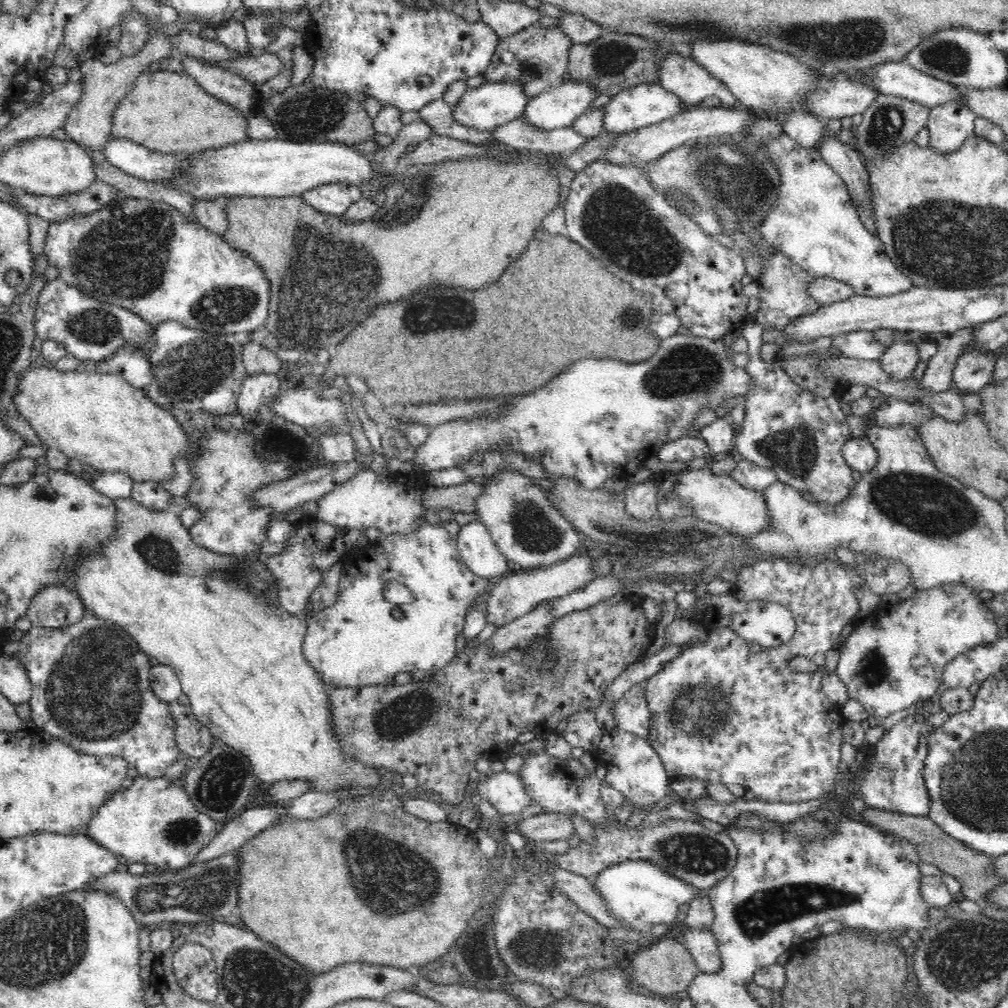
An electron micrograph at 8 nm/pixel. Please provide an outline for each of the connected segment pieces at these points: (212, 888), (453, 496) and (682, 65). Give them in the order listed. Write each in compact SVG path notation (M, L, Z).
M238 850L230 851L208 862L192 864L173 871L157 871L133 875L124 868L109 872L100 878L91 880L81 889L113 892L135 920L142 926L158 922L175 922L178 926L188 923L204 924L214 920L223 920L238 907Z
M468 482L438 488L425 485L422 492L422 505L426 512L439 512L443 508L450 508L453 514L458 512L474 512L478 496L482 496L484 485Z
M679 45L665 46L670 50L659 70L659 83L670 92L674 92L685 107L694 108L710 97L720 99L724 108L738 108L739 103L728 87L698 64L693 58L684 58L679 54Z

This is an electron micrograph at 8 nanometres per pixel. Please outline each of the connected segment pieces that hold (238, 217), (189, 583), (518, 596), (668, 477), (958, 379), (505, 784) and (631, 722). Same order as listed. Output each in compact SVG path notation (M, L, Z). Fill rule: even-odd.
M518 152L519 160L514 163L496 161L492 156L472 161L449 161L441 164L420 164L401 168L398 182L394 186L385 188L386 201L373 214L373 217L357 223L346 223L346 219L336 215L329 215L312 208L301 196L289 197L234 197L225 202L226 216L228 219L227 232L224 235L226 243L232 248L247 254L265 272L270 287L270 302L268 316L264 326L268 328L278 342L280 349L303 349L304 353L312 348L334 348L340 344L346 336L362 322L374 308L388 302L398 302L406 296L412 296L414 292L420 292L424 288L432 286L452 286L452 288L466 288L466 290L478 290L486 284L494 284L502 276L502 272L508 268L512 260L516 260L522 250L526 248L528 240L534 236L534 232L541 229L542 219L558 204L559 180L555 166L548 162L548 158L534 152Z
M130 498L114 499L116 505L116 530L108 538L104 550L94 550L88 556L84 556L80 566L72 566L71 580L68 586L78 592L80 599L86 610L91 612L101 620L110 621L122 627L138 647L155 664L168 665L174 669L184 694L184 700L192 707L194 715L200 723L204 724L216 739L225 742L230 748L241 752L252 765L254 774L258 778L259 786L262 788L270 787L276 782L284 780L307 780L312 791L332 792L332 790L346 790L351 795L358 793L372 792L386 786L378 769L362 763L362 761L346 755L342 751L342 745L338 743L333 729L333 715L328 703L330 691L324 691L326 685L322 681L322 675L306 661L303 656L303 645L306 630L308 627L307 619L304 615L296 616L290 612L284 612L284 608L279 604L279 589L277 581L268 569L265 562L260 563L254 555L221 555L204 547L199 547L191 537L189 529L180 521L177 509L171 508L162 511L152 511L144 508L138 501Z
M574 554L556 564L532 570L512 569L508 576L497 580L491 589L486 608L489 624L502 627L513 624L514 620L528 614L532 608L538 608L546 600L568 596L574 590L580 590L597 579L596 565L590 558L580 558Z
M704 466L700 469L694 469L689 471L680 471L678 475L675 475L672 471L663 471L661 473L653 473L653 481L658 487L659 498L668 498L675 494L683 504L687 504L693 508L693 516L701 518L706 522L711 522L725 528L732 534L738 534L742 537L748 535L755 535L761 530L769 527L769 514L767 513L766 501L762 490L750 490L744 488L741 484L738 484L731 475L718 475L710 471L710 466Z
M968 350L962 353L953 370L953 382L961 391L978 393L986 385L992 383L998 359L993 352L980 352Z
M501 771L490 772L488 780L476 788L480 797L485 797L501 814L518 814L531 805L531 798L518 774Z
M639 682L622 695L614 705L618 727L648 740L651 711L645 695L646 683Z

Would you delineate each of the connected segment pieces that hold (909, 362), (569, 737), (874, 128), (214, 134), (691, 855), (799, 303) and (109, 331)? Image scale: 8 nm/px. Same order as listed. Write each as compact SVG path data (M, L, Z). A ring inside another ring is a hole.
M917 337L916 341L913 342L907 342L902 338L891 344L878 361L884 372L890 375L890 379L894 381L909 379L913 374L912 372L914 372L914 368L920 362Z
M584 708L568 718L567 728L562 735L572 747L593 752L602 740L603 731L595 714Z
M879 93L876 101L862 114L862 123L854 129L853 146L864 162L878 161L894 152L894 148L913 141L918 132L927 126L930 112L930 107L918 102Z
M159 69L153 73L142 72L138 76L128 96L116 107L109 138L134 141L156 152L190 155L208 148L224 148L226 145L246 141L250 117L242 115L234 107L226 105L226 102L208 94L186 72L176 73Z
M666 819L663 823L652 827L644 827L639 831L635 828L617 828L608 822L610 828L602 830L599 826L594 826L595 842L591 845L581 842L579 847L569 848L566 853L553 855L544 853L536 843L531 843L528 848L534 854L532 860L543 864L543 867L552 866L564 869L586 878L594 878L602 870L627 861L648 860L664 871L677 876L690 883L698 890L706 890L713 887L717 882L725 879L729 872L736 867L738 861L738 847L726 830L715 832L702 823L686 821L682 819Z
M776 251L767 257L755 256L762 269L759 278L754 279L759 283L760 306L755 315L755 322L766 325L770 329L782 330L797 316L808 315L816 312L824 304L814 300L808 293L809 284L815 279L800 266L794 264L785 254Z
M60 276L43 286L37 300L33 325L38 338L61 342L67 352L90 364L103 361L126 345L136 347L139 354L147 353L155 345L154 325L126 308L84 294Z

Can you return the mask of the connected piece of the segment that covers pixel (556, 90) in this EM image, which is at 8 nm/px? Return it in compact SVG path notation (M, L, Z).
M566 79L562 84L532 97L522 118L528 127L536 127L538 131L571 127L578 117L590 110L596 98L598 95L593 86Z

